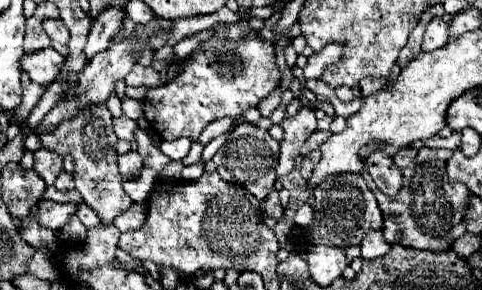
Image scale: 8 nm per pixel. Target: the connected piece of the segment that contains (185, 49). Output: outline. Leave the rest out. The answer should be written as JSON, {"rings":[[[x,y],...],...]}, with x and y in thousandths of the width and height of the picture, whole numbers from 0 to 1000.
{"rings":[[[427,100],[417,107],[415,114],[407,114],[392,128],[382,131],[378,141],[369,145],[361,159],[363,190],[367,200],[386,200],[390,197],[413,152],[427,141],[427,134],[436,134],[442,121],[440,100]]]}

